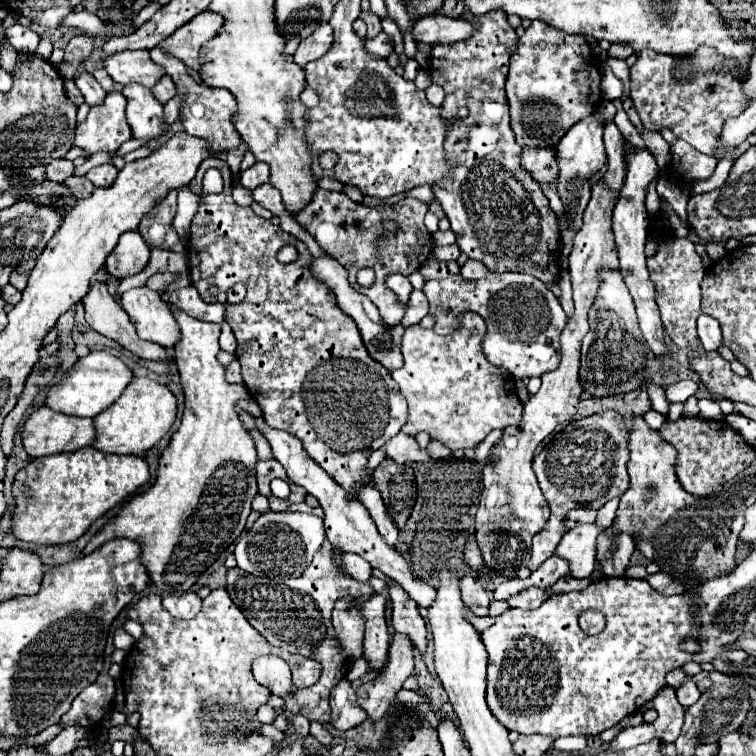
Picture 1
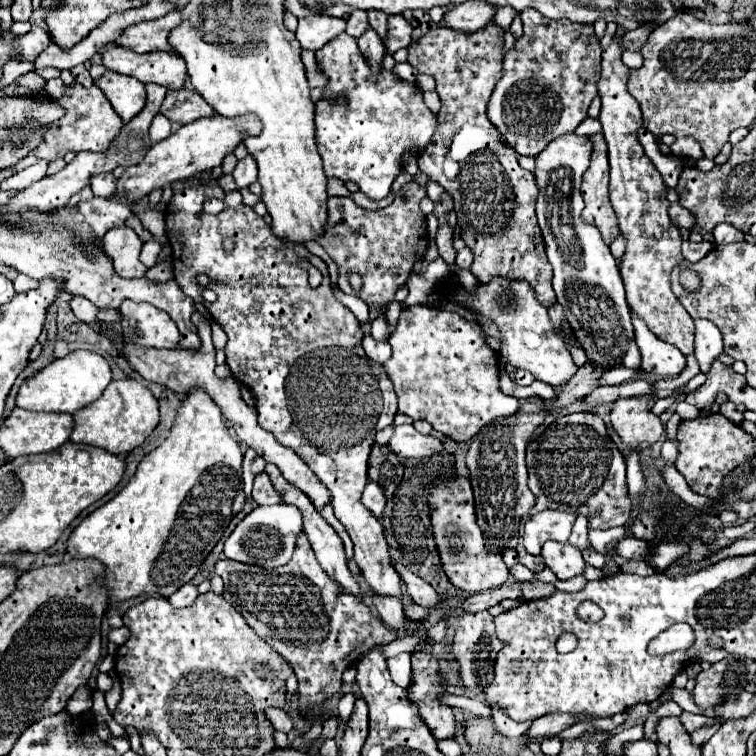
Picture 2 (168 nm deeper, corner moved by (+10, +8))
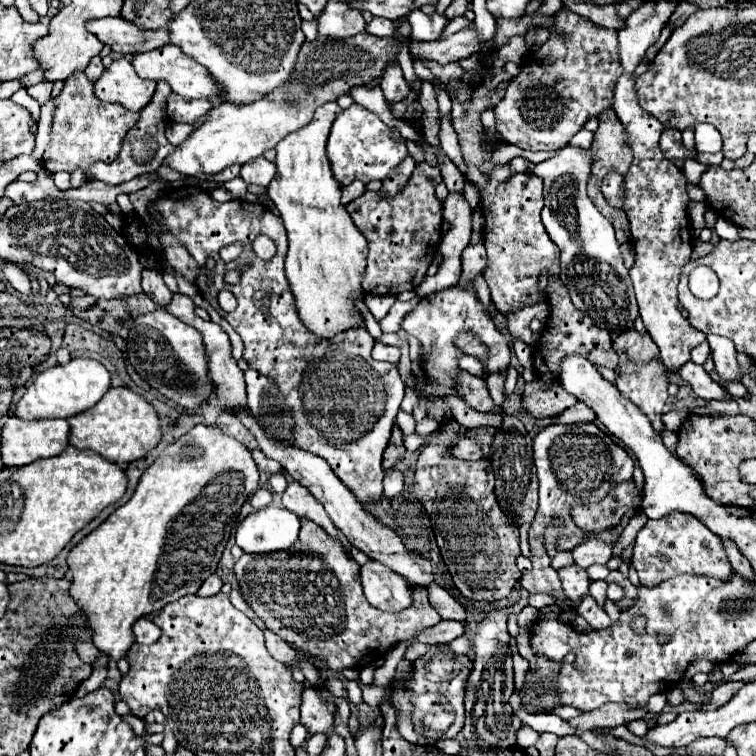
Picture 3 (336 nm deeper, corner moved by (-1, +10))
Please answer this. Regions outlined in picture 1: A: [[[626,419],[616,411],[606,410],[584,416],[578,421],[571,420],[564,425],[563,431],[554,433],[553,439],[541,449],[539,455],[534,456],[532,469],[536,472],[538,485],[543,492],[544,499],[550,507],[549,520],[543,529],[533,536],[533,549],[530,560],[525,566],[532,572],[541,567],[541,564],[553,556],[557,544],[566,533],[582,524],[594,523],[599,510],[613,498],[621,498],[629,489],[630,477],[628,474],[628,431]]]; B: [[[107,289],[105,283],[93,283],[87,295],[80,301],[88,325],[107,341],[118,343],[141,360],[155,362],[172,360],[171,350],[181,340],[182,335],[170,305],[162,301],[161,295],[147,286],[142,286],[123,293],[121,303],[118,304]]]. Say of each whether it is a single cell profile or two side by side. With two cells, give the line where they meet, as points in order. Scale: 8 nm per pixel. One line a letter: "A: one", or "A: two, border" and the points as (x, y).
A: two, border (596, 510), (588, 506), (572, 508), (561, 520), (565, 530)
B: two, border (119, 304), (128, 316), (135, 331), (143, 339), (151, 340), (171, 349)

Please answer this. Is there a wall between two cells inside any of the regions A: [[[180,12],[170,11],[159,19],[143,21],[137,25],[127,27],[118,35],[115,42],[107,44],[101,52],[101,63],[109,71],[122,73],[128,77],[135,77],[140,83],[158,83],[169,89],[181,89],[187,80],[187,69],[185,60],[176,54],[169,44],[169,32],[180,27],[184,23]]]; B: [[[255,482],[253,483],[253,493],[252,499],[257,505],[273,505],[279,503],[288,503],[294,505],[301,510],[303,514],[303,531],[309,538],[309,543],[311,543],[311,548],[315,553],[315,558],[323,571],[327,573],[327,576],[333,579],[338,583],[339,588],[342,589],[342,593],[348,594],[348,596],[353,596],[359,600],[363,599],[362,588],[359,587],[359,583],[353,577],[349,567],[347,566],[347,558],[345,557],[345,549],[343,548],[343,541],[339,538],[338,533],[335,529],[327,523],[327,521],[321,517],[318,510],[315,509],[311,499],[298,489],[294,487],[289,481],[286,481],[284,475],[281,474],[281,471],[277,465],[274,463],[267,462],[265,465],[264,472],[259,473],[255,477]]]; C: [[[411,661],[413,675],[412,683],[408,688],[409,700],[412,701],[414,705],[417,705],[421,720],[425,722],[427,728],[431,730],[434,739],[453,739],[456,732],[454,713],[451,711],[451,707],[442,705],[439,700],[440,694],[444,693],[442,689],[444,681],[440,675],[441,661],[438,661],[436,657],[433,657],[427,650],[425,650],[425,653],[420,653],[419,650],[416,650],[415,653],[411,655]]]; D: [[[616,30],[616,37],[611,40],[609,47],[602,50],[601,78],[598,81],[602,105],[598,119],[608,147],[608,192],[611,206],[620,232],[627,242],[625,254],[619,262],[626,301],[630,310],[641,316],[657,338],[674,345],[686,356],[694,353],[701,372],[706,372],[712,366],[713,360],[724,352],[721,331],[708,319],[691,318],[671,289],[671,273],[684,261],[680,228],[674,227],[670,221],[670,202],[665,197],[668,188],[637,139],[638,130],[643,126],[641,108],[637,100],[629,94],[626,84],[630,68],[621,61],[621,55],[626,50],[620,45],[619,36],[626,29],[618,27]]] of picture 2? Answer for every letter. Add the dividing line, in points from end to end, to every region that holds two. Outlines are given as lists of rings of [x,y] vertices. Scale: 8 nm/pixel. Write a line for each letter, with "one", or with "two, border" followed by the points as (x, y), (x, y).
A: two, border (114, 42), (128, 46), (140, 53), (163, 50), (175, 54)
B: two, border (263, 472), (268, 476), (272, 486), (280, 494), (283, 502)
C: one
D: two, border (694, 318), (693, 335), (694, 352)

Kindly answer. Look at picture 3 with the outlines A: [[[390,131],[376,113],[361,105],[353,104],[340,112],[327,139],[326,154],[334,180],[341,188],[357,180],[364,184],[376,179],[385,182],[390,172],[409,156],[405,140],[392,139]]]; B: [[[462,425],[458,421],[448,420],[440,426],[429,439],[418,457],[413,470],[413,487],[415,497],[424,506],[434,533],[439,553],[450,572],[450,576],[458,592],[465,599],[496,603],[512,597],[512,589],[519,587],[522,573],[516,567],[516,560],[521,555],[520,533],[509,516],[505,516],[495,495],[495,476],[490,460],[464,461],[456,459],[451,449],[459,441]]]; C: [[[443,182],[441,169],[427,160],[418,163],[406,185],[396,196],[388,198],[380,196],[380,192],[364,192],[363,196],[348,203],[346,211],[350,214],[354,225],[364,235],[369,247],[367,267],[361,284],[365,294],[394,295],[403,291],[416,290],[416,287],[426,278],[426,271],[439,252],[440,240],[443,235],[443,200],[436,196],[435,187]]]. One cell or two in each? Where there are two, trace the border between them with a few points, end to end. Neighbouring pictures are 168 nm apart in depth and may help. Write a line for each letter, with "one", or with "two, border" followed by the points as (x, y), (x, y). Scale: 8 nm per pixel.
A: one
B: one
C: one

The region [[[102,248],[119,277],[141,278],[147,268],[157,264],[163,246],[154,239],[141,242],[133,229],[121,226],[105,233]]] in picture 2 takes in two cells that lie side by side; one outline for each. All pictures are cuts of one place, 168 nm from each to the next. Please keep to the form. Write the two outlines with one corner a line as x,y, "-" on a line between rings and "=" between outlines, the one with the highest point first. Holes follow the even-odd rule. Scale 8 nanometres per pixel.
126,226
110,229
102,240
105,255
113,263
119,277
141,278
146,275
147,267
139,261
143,242
133,229
=
154,239
148,242
143,242
141,253
139,253
139,261
141,261
147,268
153,267
153,265
157,264
157,258
162,249
163,246

